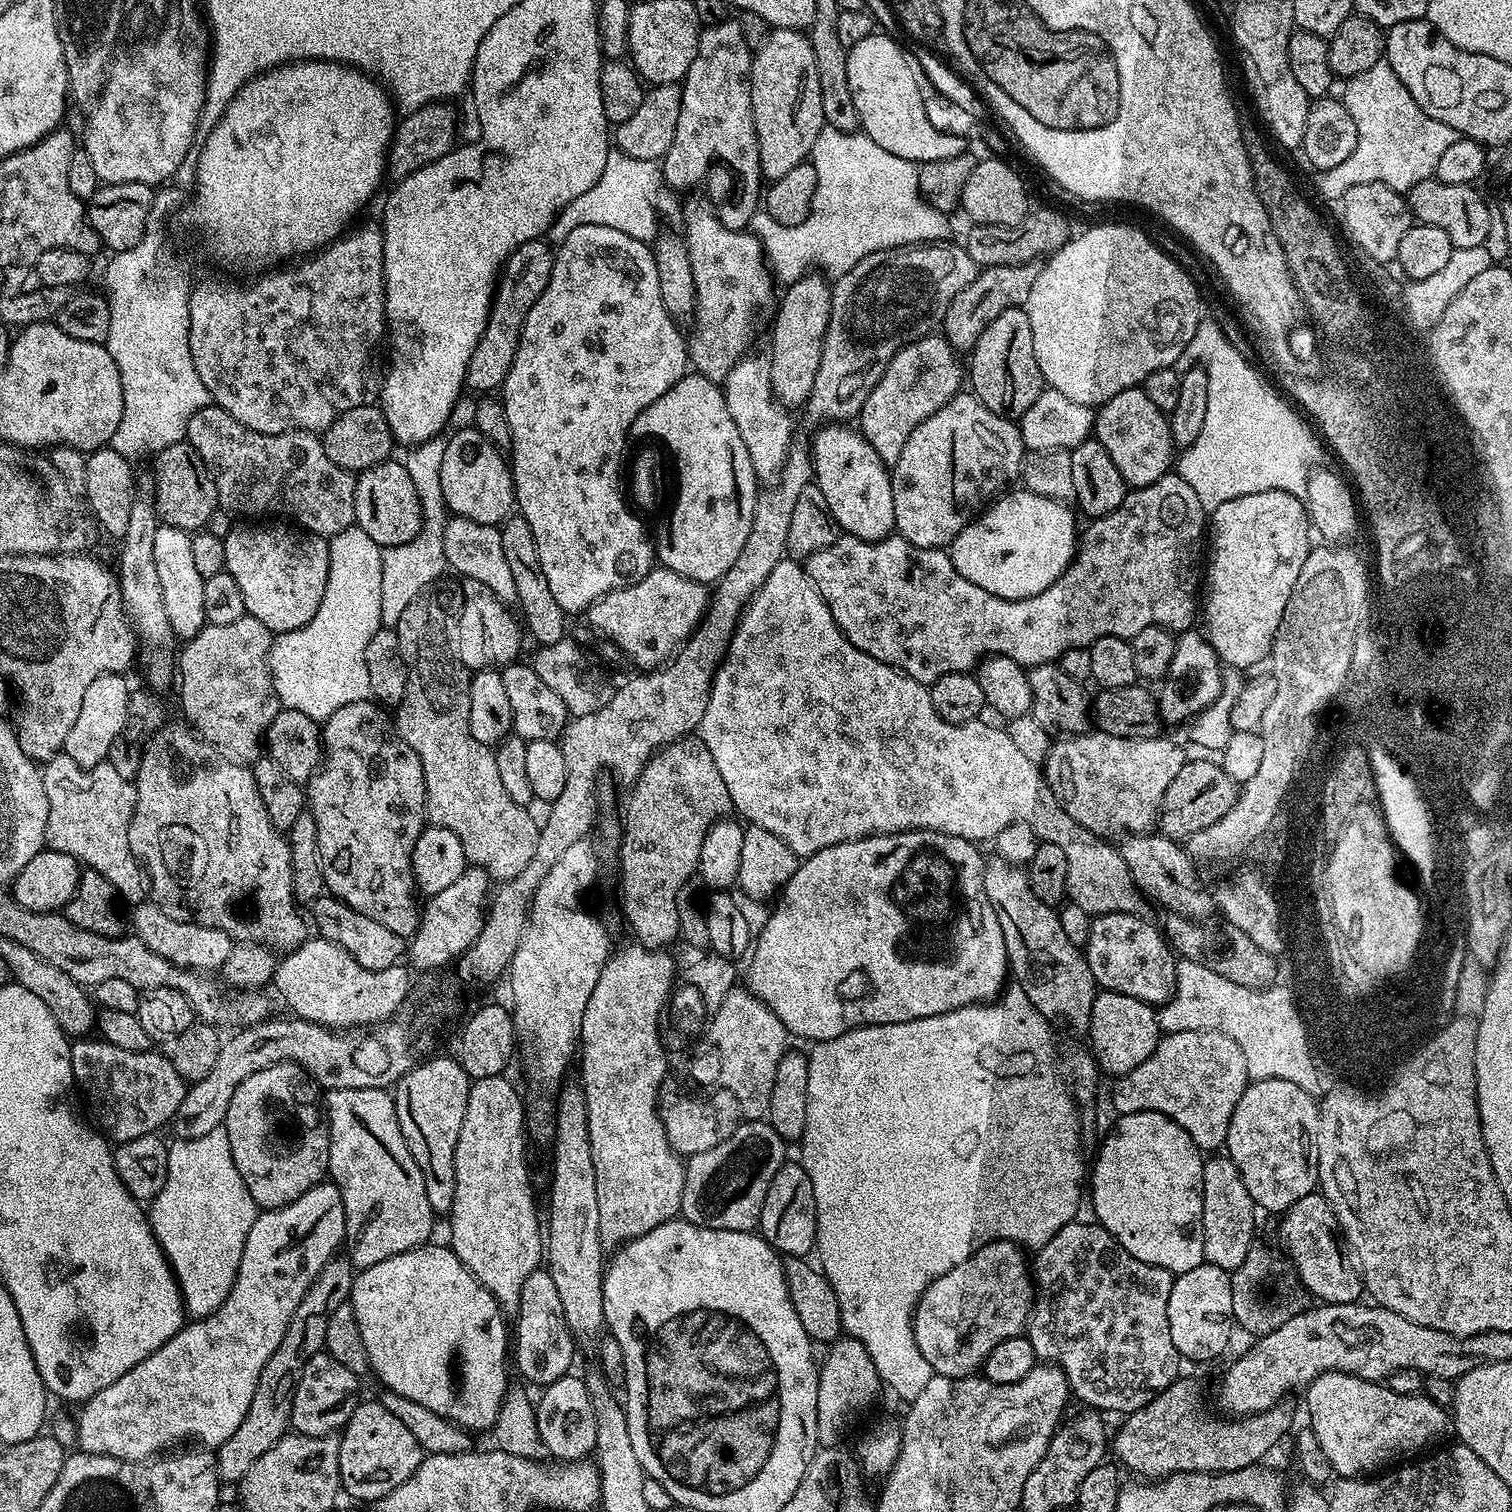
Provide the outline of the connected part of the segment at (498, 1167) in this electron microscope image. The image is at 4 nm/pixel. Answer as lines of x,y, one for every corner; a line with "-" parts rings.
507,1075
472,1080
468,1085
466,1118
458,1130
458,1146
454,1150
454,1202
452,1241
450,1247
490,1290
505,1313
515,1314
522,1298
522,1282
541,1267
546,1244
542,1239
542,1220
536,1217
536,1204
532,1201
532,1188
528,1185
528,1160
524,1157
526,1141
526,1104
516,1093

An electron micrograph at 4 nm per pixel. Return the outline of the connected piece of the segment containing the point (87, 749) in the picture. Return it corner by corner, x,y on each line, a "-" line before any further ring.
103,672
90,682
85,696
82,698
82,707
78,719
74,722
70,734
66,734
63,755
74,758
78,766
93,768
107,761
110,746
114,746
114,738
126,731
130,724
128,715
128,698
130,687
124,681
125,677
119,672

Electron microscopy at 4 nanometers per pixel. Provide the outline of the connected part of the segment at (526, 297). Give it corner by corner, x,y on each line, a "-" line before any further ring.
541,238
520,244
508,255
508,261
500,269
496,281
496,290
492,298
492,307
488,310
486,330
474,346
474,354
470,354
470,362
466,370
466,384
469,389
480,392
476,394
492,394
503,385
506,374
514,362
514,354
518,350
520,331
524,329
526,314
542,298
546,286
550,282
550,274
554,270
554,248
547,239

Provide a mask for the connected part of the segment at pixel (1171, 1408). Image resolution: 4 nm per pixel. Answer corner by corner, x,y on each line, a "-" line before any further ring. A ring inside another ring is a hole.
1176,1379
1149,1404
1127,1413
1123,1417
1124,1425
1116,1432
1116,1440
1114,1436
1111,1441
1115,1459
1145,1481
1155,1482
1179,1472
1233,1472
1260,1464
1292,1424
1292,1412
1285,1406
1271,1408
1257,1416
1215,1420
1204,1413
1199,1386
1184,1379

